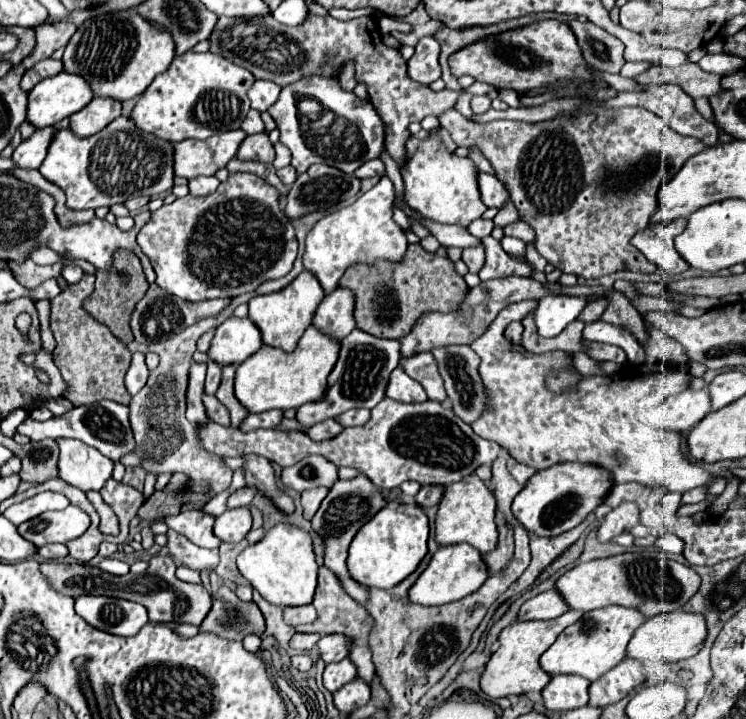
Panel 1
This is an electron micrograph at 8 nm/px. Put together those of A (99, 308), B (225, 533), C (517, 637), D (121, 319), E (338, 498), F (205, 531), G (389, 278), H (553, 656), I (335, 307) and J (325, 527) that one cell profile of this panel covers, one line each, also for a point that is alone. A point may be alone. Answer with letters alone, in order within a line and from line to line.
A D
B
C
E J
F
G
H
I

